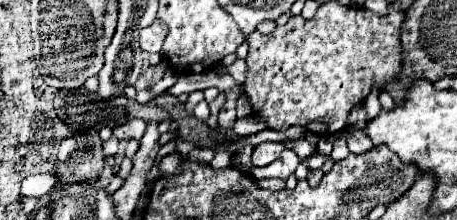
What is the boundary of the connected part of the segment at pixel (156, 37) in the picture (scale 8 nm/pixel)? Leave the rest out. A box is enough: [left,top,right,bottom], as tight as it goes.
[139,23,165,53]

